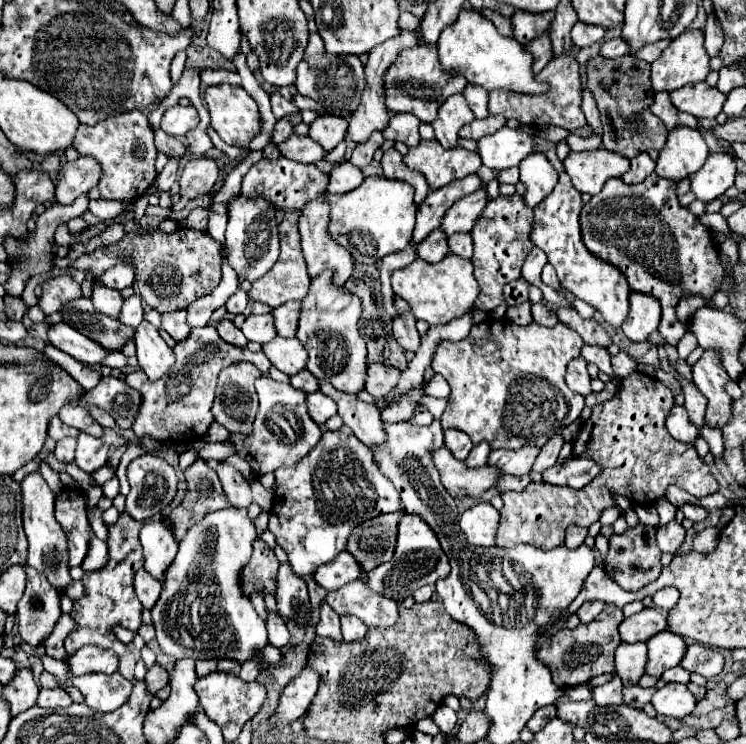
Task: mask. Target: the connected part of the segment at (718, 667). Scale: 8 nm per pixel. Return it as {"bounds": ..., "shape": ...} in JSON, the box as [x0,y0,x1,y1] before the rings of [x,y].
{"bounds":[680,645,724,679],"shape":[[[690,645],[682,663],[680,663],[684,669],[688,671],[694,671],[706,679],[712,679],[716,675],[722,673],[724,669],[724,657],[718,649],[712,649],[712,647],[704,647],[704,645]]]}

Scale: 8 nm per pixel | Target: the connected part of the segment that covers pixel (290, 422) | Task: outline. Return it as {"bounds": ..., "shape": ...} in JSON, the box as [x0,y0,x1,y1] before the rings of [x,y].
{"bounds":[228,375,322,475],"shape":[[[268,375],[256,379],[256,393],[260,397],[260,407],[254,417],[252,433],[240,435],[230,433],[228,443],[236,447],[236,453],[248,461],[254,475],[274,473],[280,467],[296,465],[308,451],[320,441],[322,431],[310,419],[306,411],[306,393],[294,389],[290,383],[276,383]]]}

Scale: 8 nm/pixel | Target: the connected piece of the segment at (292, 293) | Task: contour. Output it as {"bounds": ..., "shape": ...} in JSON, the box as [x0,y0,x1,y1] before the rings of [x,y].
{"bounds":[248,211,310,309],"shape":[[[290,211],[284,215],[278,231],[280,231],[280,259],[274,263],[274,267],[268,271],[268,275],[264,275],[264,279],[258,279],[252,283],[252,289],[248,293],[248,297],[252,301],[262,301],[266,305],[270,305],[272,309],[286,303],[286,301],[300,301],[304,299],[304,295],[308,293],[310,287],[310,275],[306,273],[306,263],[304,263],[304,255],[300,251],[300,233],[298,233],[298,215],[300,211]]]}

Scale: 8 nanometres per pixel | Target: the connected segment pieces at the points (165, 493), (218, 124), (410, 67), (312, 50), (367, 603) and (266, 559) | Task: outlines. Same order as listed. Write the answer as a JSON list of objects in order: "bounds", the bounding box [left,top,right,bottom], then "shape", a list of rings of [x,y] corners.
[{"bounds":[126,453,178,521],"shape":[[[144,453],[144,455],[136,457],[128,465],[126,475],[128,475],[128,483],[130,483],[130,493],[126,497],[126,511],[136,521],[146,521],[146,519],[158,515],[164,507],[168,507],[172,503],[172,499],[178,491],[178,479],[176,479],[174,467],[154,453]]]},{"bounds":[204,83,260,147],"shape":[[[220,83],[204,89],[204,101],[210,111],[210,125],[212,129],[230,145],[248,147],[248,143],[260,133],[260,111],[256,101],[238,85]]]},{"bounds":[384,45,466,123],"shape":[[[422,45],[402,51],[392,67],[388,67],[384,75],[384,93],[386,105],[392,113],[412,113],[424,123],[432,123],[438,113],[438,107],[454,93],[462,93],[466,87],[466,79],[460,73],[448,73],[442,69],[438,61],[436,45]]]},{"bounds":[296,33,366,117],"shape":[[[310,33],[310,41],[304,51],[304,59],[300,61],[300,67],[296,73],[298,73],[296,77],[298,93],[318,101],[326,109],[326,113],[350,117],[358,109],[360,95],[366,87],[366,77],[364,77],[364,65],[360,63],[356,55],[328,55],[324,51],[324,43],[320,35]]]},{"bounds":[326,577,398,629],"shape":[[[363,577],[330,591],[326,601],[338,615],[356,615],[368,627],[386,629],[398,619],[398,603],[368,589]]]},{"bounds":[242,537,278,595],"shape":[[[258,537],[252,553],[252,561],[242,571],[242,589],[246,595],[254,591],[272,593],[276,591],[276,571],[278,571],[278,559],[274,551]]]}]

